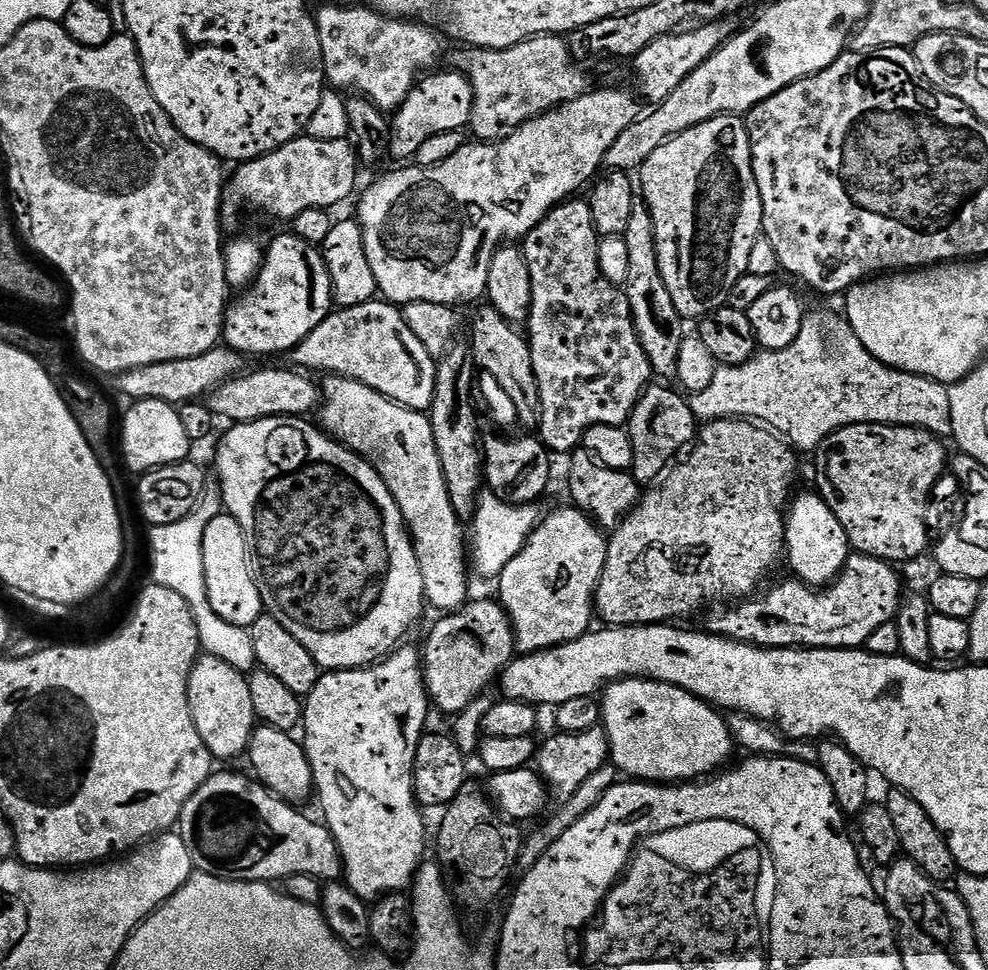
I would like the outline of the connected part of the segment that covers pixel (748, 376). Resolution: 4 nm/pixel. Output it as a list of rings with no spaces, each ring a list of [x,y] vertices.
[[[805,319],[790,346],[777,352],[760,350],[741,364],[717,367],[712,373],[712,381],[691,397],[692,415],[700,422],[717,418],[753,421],[783,438],[796,450],[814,450],[832,432],[855,424],[889,424],[899,428],[920,428],[933,434],[948,428],[945,385],[927,380],[925,376],[886,368],[867,352],[855,351],[831,344],[818,321]]]

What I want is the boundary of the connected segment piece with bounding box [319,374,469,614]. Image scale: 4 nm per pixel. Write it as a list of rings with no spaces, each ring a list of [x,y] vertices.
[[[335,374],[325,380],[328,381],[324,388],[322,384],[319,423],[332,439],[368,461],[392,491],[412,548],[416,551],[425,601],[431,607],[433,604],[440,614],[463,608],[469,599],[468,580],[464,577],[466,546],[460,542],[460,526],[456,522],[458,514],[449,502],[448,487],[436,457],[428,416],[423,411],[404,408],[387,400],[357,380]]]

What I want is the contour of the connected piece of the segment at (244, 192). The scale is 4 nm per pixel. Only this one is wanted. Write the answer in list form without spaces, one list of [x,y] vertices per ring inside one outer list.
[[[301,134],[295,140],[286,142],[281,148],[267,152],[257,160],[246,160],[239,165],[240,168],[232,176],[232,181],[227,181],[222,192],[222,216],[225,221],[232,220],[244,207],[249,204],[256,212],[269,212],[272,216],[281,216],[282,219],[291,221],[300,212],[311,208],[332,210],[335,204],[340,204],[356,188],[356,168],[358,161],[356,151],[347,140],[331,140],[322,142]]]

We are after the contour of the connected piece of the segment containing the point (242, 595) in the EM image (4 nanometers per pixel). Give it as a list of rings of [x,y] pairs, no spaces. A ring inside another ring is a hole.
[[[230,515],[210,518],[202,534],[202,566],[206,580],[206,594],[214,614],[230,626],[251,629],[265,607],[260,601],[260,586],[250,567],[250,549],[244,541],[242,526]]]

